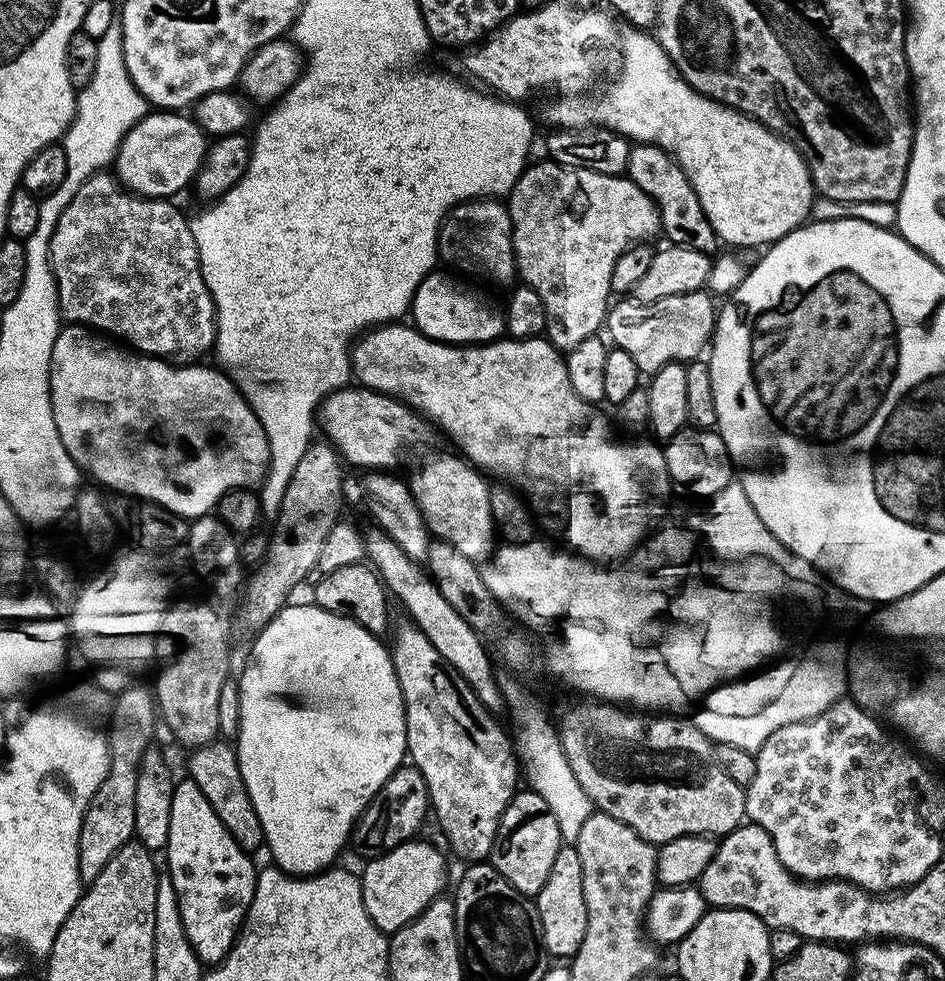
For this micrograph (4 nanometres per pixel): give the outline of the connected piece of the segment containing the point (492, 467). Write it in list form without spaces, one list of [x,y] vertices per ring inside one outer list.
[[[393,322],[390,324],[385,324],[383,326],[377,326],[363,333],[363,335],[361,335],[359,339],[357,339],[355,343],[353,343],[350,349],[350,355],[352,358],[353,377],[355,377],[355,379],[359,381],[359,383],[363,385],[363,387],[372,388],[376,392],[383,392],[384,395],[392,396],[396,400],[403,400],[404,403],[407,404],[413,412],[419,412],[425,420],[435,425],[435,427],[439,429],[439,431],[441,428],[441,430],[444,431],[445,434],[448,435],[454,443],[456,443],[457,449],[455,448],[455,451],[459,453],[459,455],[463,457],[463,459],[467,460],[473,468],[479,470],[481,473],[487,474],[489,477],[496,476],[492,478],[495,478],[497,481],[500,482],[507,482],[509,485],[515,486],[517,489],[519,489],[519,491],[523,493],[523,495],[526,497],[533,513],[535,513],[535,515],[538,517],[539,523],[543,525],[543,527],[545,524],[545,526],[548,527],[549,530],[552,532],[556,532],[559,530],[559,528],[561,528],[561,530],[564,531],[565,542],[563,541],[563,543],[567,545],[567,547],[571,549],[571,551],[575,552],[576,555],[583,556],[585,560],[591,560],[593,562],[620,562],[623,561],[625,558],[631,556],[632,553],[640,547],[645,537],[649,535],[648,527],[650,527],[652,524],[652,496],[664,496],[667,494],[667,492],[670,492],[670,481],[668,478],[668,471],[666,470],[666,458],[664,457],[663,447],[661,447],[659,443],[653,442],[651,439],[648,439],[649,441],[634,440],[638,438],[626,438],[630,440],[616,440],[615,434],[612,433],[613,425],[610,423],[610,420],[610,425],[608,425],[607,418],[599,412],[601,409],[595,404],[587,404],[582,398],[578,398],[578,394],[574,394],[574,390],[570,386],[570,378],[566,374],[566,366],[564,365],[565,357],[562,355],[560,349],[554,347],[554,345],[552,345],[552,343],[549,342],[547,338],[533,338],[531,340],[514,340],[511,338],[501,338],[499,340],[493,340],[491,344],[444,344],[440,340],[431,340],[429,336],[422,335],[422,333],[420,333],[419,328],[415,326],[409,326],[409,328],[407,328],[407,326],[404,325],[404,322]]]

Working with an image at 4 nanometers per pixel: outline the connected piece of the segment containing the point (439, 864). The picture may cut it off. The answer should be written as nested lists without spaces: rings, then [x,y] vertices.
[[[413,838],[394,846],[386,854],[367,861],[358,879],[366,914],[385,934],[397,932],[414,918],[418,918],[441,895],[448,880],[448,864],[444,856],[424,838]]]

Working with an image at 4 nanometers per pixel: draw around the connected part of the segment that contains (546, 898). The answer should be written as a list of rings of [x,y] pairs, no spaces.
[[[562,846],[554,858],[554,866],[550,866],[550,875],[542,890],[535,897],[538,918],[542,922],[542,942],[546,946],[549,957],[565,956],[571,958],[576,955],[578,946],[582,946],[582,938],[586,938],[586,894],[582,890],[582,858],[578,858],[575,846]]]

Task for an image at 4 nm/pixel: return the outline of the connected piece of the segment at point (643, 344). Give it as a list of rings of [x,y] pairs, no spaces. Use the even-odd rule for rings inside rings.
[[[707,291],[670,294],[658,302],[640,304],[635,298],[620,298],[611,305],[606,317],[606,332],[612,335],[611,343],[626,350],[641,374],[654,374],[667,364],[691,362],[709,347],[716,331],[717,305]]]

